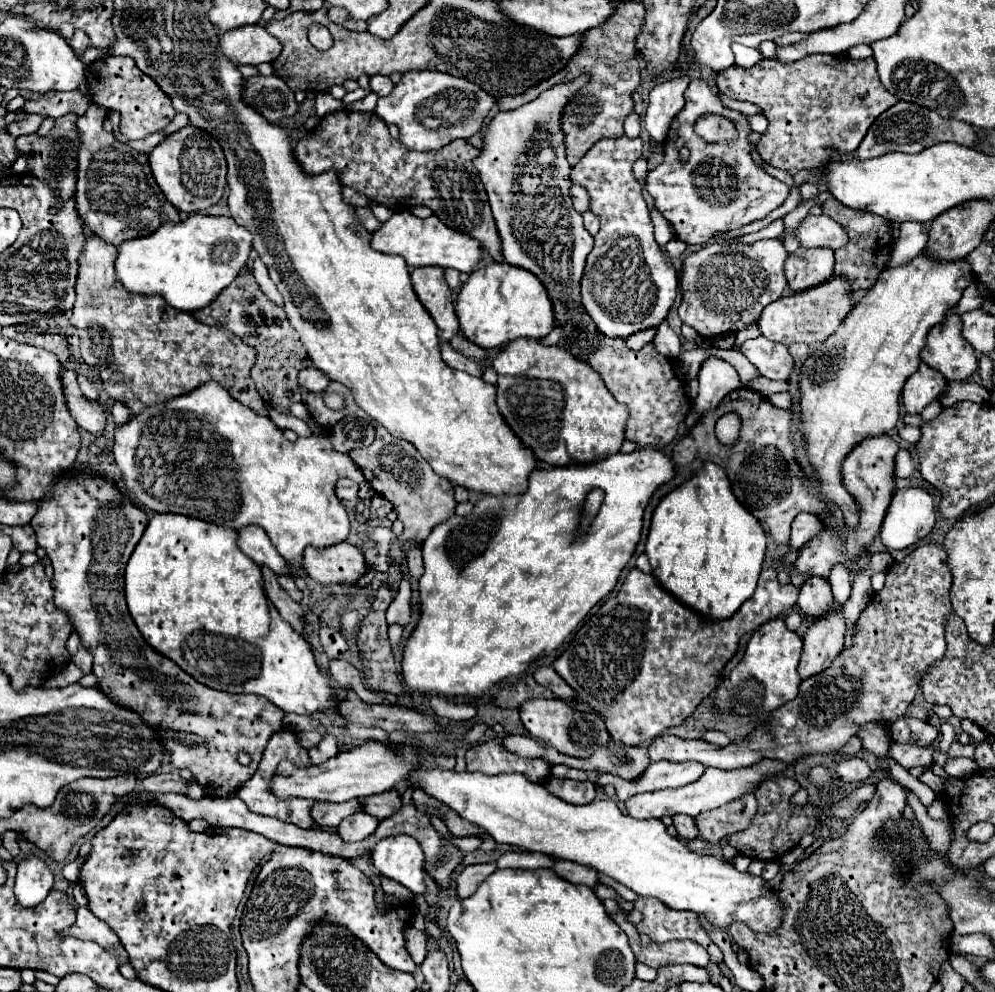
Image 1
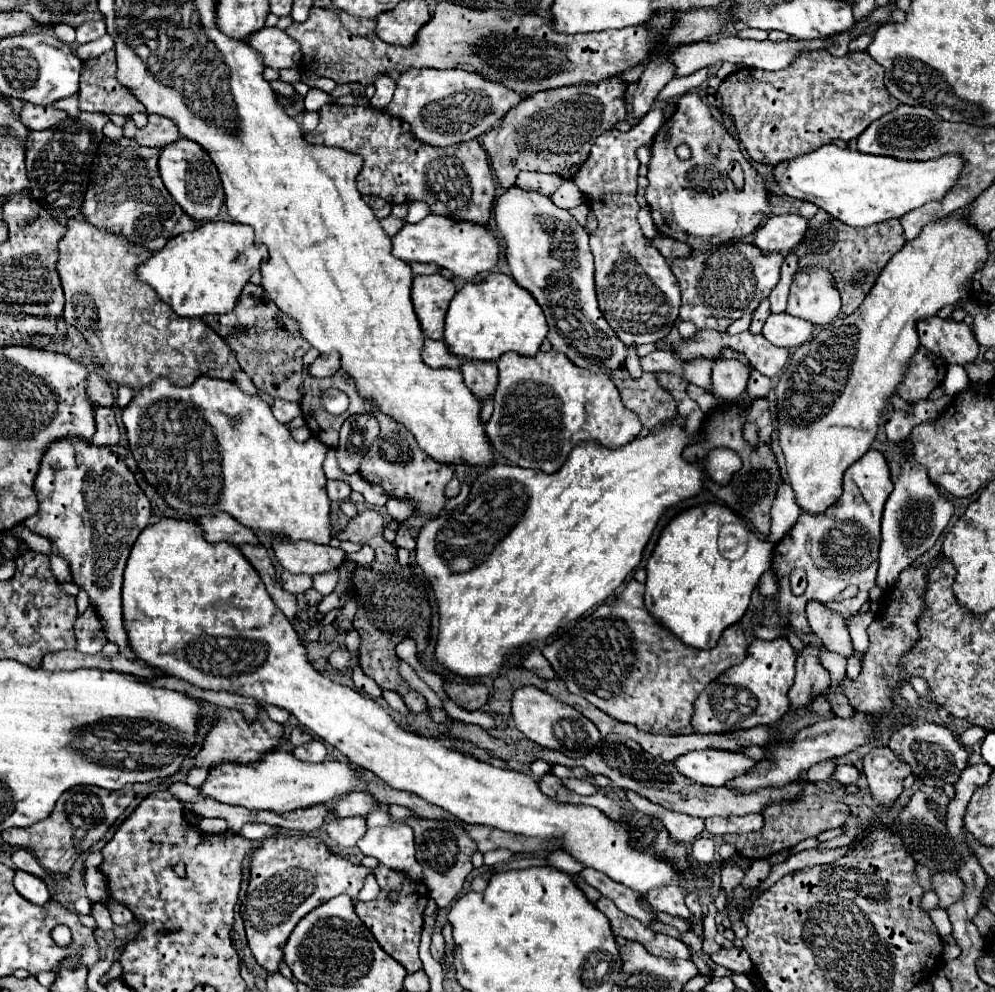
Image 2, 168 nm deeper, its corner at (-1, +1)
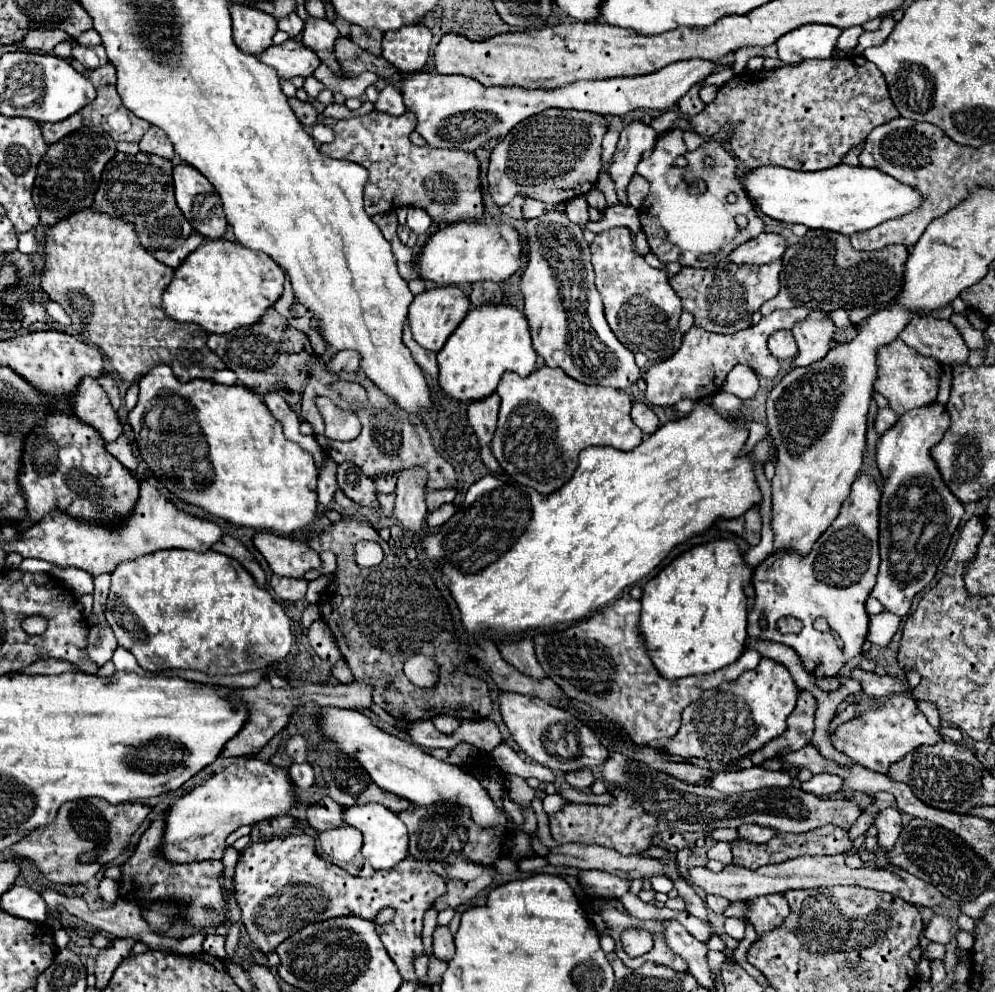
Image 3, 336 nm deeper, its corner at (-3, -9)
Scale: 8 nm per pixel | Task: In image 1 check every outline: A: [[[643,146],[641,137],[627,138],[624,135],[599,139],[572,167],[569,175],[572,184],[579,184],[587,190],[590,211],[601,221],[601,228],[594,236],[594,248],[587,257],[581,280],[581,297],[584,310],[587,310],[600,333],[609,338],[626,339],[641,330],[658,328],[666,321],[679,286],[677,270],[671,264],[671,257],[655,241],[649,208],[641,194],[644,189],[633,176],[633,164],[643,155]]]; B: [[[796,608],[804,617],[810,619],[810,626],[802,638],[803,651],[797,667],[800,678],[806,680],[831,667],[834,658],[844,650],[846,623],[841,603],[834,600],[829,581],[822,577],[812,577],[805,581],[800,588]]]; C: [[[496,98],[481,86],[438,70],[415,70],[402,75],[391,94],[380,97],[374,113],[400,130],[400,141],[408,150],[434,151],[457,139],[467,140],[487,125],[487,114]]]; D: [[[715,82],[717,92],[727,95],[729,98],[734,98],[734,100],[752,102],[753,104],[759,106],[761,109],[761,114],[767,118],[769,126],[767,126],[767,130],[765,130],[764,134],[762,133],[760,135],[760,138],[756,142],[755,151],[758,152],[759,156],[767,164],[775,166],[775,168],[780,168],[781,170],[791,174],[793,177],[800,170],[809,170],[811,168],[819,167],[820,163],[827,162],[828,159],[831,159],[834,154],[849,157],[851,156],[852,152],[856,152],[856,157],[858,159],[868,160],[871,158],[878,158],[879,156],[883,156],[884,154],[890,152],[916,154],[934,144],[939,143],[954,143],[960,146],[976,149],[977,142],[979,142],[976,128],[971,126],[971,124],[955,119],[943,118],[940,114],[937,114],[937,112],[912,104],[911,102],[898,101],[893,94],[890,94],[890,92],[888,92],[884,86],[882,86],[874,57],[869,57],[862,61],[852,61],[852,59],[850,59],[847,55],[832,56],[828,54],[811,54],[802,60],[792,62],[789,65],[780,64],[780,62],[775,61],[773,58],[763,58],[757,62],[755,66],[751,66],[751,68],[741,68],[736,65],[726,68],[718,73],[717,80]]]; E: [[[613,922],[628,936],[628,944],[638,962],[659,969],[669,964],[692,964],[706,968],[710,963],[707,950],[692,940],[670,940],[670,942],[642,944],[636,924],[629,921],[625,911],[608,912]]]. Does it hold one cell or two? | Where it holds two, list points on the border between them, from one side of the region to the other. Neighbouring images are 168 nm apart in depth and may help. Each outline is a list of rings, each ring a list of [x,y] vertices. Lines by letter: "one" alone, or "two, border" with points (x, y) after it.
A: one
B: two, border (834, 600), (831, 608), (823, 616), (810, 619)
C: one
D: two, border (897, 100), (870, 125), (858, 144), (856, 151)
E: one

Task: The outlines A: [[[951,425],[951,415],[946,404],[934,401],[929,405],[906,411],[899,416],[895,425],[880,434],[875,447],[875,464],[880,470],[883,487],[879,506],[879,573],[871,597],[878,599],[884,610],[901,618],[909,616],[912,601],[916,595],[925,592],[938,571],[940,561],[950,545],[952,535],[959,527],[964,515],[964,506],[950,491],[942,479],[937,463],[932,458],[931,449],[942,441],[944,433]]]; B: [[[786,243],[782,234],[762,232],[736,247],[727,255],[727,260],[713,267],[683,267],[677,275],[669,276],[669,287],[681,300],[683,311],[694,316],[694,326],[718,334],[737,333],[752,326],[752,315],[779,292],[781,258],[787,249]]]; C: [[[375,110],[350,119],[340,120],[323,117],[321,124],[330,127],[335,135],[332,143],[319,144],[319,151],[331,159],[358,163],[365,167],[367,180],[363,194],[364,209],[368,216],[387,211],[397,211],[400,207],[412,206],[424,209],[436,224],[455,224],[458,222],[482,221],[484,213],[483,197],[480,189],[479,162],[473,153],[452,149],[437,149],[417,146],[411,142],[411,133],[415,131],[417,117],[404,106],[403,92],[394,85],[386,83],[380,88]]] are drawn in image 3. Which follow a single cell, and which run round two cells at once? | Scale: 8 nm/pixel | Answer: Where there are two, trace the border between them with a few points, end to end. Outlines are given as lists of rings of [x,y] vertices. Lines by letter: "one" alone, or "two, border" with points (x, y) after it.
A: one
B: two, border (780, 259), (774, 259), (758, 265), (735, 264), (726, 261)
C: two, border (375, 110), (394, 116), (407, 110)

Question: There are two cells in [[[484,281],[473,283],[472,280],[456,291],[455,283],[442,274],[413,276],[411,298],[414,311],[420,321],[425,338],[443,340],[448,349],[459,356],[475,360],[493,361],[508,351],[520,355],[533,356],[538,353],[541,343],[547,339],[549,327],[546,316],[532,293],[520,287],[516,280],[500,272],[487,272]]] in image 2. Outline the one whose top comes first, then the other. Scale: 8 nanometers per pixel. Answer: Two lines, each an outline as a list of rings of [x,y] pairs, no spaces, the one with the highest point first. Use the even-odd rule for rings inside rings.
[[[487,272],[484,281],[473,283],[472,280],[457,291],[450,301],[445,318],[445,331],[443,341],[448,344],[448,349],[459,356],[475,360],[493,361],[508,351],[520,355],[533,356],[538,353],[541,343],[547,339],[549,327],[546,316],[532,293],[520,287],[516,280],[500,272]]]
[[[442,274],[413,276],[411,298],[425,338],[443,340],[445,318],[457,289]]]

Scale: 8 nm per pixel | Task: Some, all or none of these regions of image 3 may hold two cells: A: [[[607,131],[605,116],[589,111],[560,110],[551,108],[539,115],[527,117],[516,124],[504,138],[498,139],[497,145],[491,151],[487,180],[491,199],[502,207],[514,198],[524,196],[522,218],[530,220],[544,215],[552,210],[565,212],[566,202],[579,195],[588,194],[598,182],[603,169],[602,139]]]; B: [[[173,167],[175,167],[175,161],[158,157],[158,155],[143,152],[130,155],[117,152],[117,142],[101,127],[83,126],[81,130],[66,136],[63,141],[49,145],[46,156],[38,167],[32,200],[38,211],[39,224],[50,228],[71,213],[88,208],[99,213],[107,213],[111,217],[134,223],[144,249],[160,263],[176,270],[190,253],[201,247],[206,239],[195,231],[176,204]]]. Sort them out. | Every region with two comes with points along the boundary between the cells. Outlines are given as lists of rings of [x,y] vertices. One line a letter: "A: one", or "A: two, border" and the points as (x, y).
A: two, border (527, 198), (536, 198), (539, 201), (548, 203), (561, 202), (565, 204)
B: two, border (117, 152), (103, 168), (100, 182), (93, 195), (91, 207)

